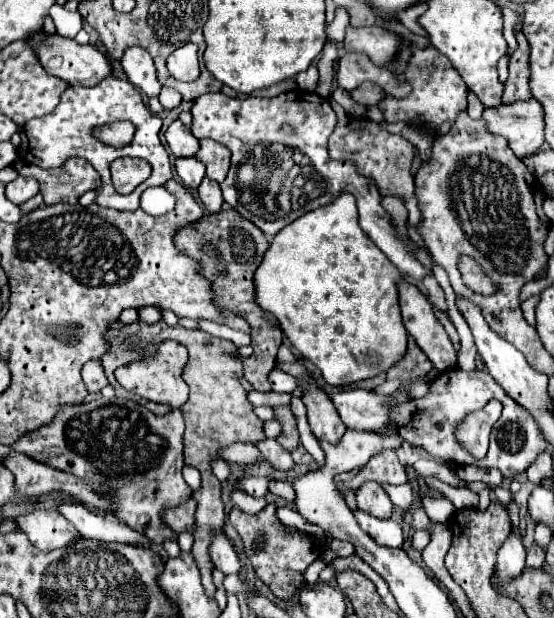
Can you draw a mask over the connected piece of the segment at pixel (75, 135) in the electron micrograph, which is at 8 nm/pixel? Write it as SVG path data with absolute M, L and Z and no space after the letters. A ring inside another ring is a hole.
M107 76L91 88L67 86L67 90L61 94L61 102L57 104L57 110L53 110L53 114L45 114L41 118L31 118L21 128L21 144L17 150L19 150L19 156L23 162L35 164L41 168L57 168L57 166L63 166L63 162L69 158L85 158L101 176L101 186L95 190L97 192L95 204L107 206L107 208L117 208L117 210L137 210L139 198L147 188L165 186L173 178L169 154L159 140L159 130L161 130L161 118L155 116L143 104L139 90L131 82L119 80L115 76ZM115 120L131 120L137 128L133 142L125 148L105 146L105 144L93 140L93 136L91 136L95 126L115 122ZM119 156L143 158L153 166L153 174L149 176L149 180L145 180L137 190L133 190L127 196L121 196L115 192L115 188L111 184L111 176L109 176L109 166Z

